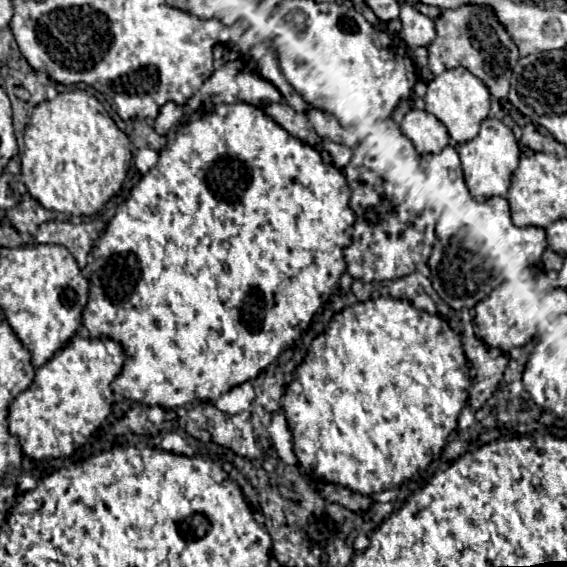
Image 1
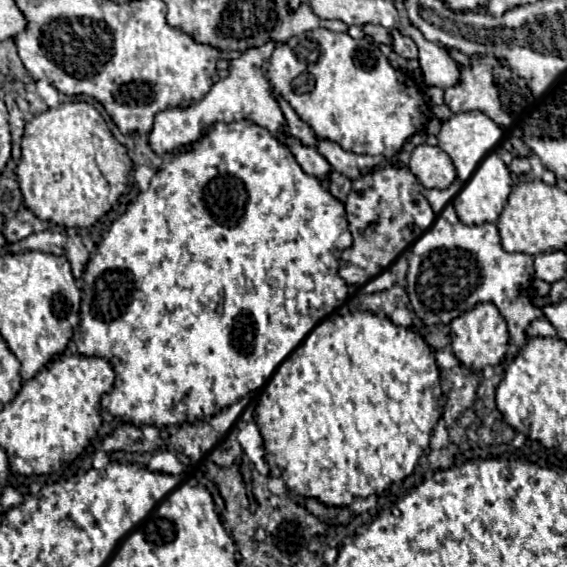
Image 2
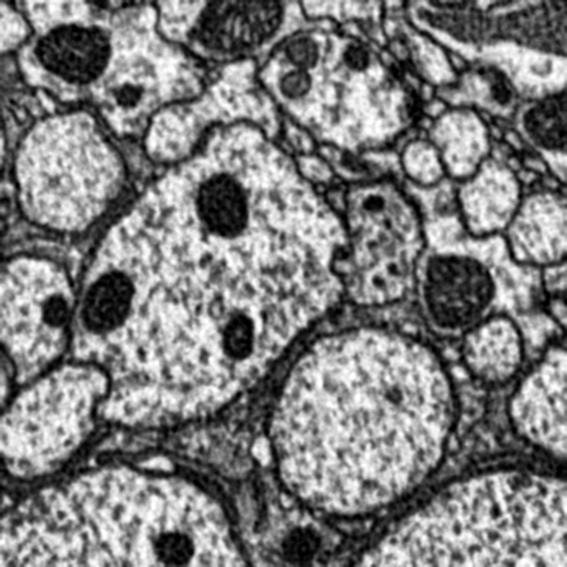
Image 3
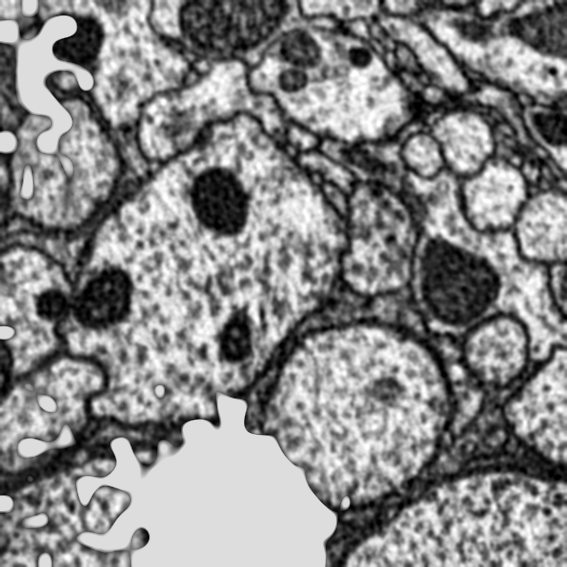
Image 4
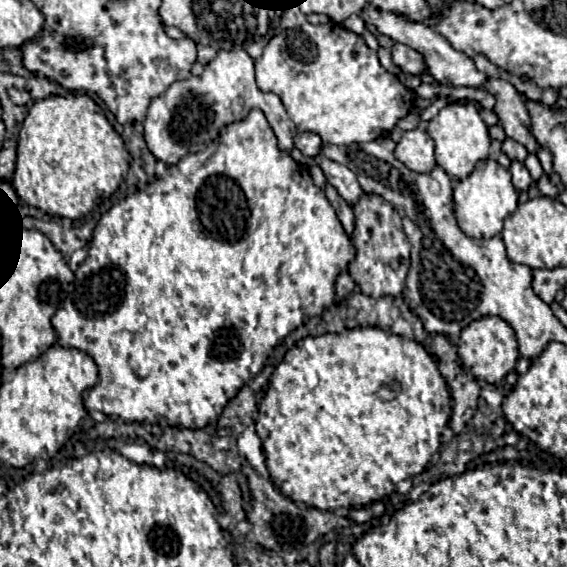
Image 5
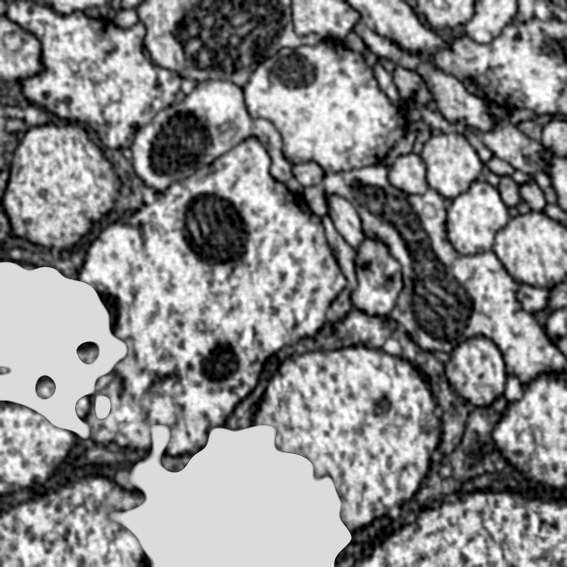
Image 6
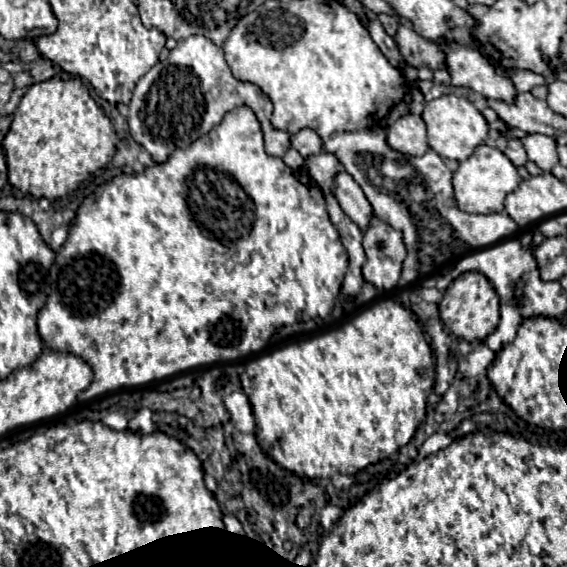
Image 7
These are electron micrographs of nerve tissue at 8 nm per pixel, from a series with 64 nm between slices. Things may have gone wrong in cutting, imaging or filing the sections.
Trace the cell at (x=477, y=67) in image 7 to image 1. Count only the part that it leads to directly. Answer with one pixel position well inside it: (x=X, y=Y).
(x=418, y=31)

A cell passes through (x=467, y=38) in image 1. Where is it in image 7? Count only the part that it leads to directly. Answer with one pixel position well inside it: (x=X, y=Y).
(x=531, y=115)

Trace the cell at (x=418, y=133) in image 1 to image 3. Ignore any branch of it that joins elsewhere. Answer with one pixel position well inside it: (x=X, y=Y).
(x=422, y=162)

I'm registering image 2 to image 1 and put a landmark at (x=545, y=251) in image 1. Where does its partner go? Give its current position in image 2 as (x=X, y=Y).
(x=532, y=277)

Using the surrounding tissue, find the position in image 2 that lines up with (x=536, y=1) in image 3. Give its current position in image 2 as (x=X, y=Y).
(x=551, y=9)

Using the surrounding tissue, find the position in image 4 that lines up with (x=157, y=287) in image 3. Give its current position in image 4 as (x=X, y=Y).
(x=157, y=283)

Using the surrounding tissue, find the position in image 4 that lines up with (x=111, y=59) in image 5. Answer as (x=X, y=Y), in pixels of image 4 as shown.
(x=105, y=63)

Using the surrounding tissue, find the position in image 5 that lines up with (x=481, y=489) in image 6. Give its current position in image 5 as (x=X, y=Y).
(x=493, y=463)

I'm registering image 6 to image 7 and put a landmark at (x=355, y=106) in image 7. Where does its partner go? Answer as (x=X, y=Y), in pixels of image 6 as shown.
(x=360, y=145)

